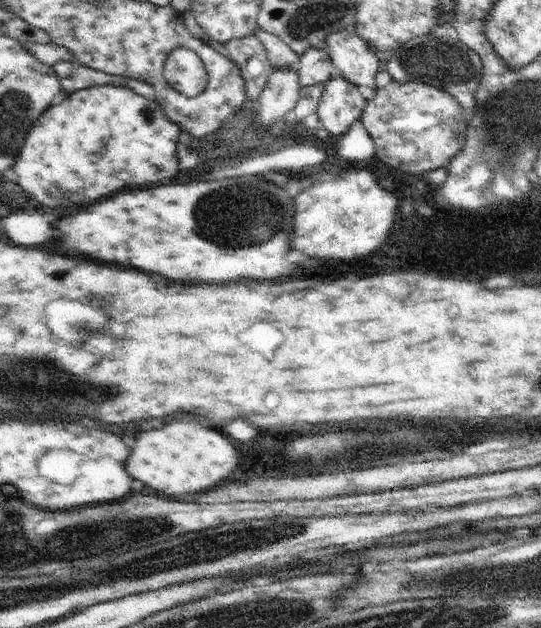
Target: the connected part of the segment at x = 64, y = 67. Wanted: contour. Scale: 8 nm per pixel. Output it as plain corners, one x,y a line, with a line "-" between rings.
60,60
60,62
52,64
52,68
54,68
54,72
59,76
62,94
59,98
52,101
51,106
56,106
56,104
61,102
61,98
64,98
66,95
70,96
76,90
106,84
110,86
126,86
130,90
134,90
136,94
140,94
140,96
144,96
147,99
151,99
152,94
154,94
154,86
150,86
150,84
146,84
142,80
128,78
128,76
106,74
106,72
82,66
76,61

